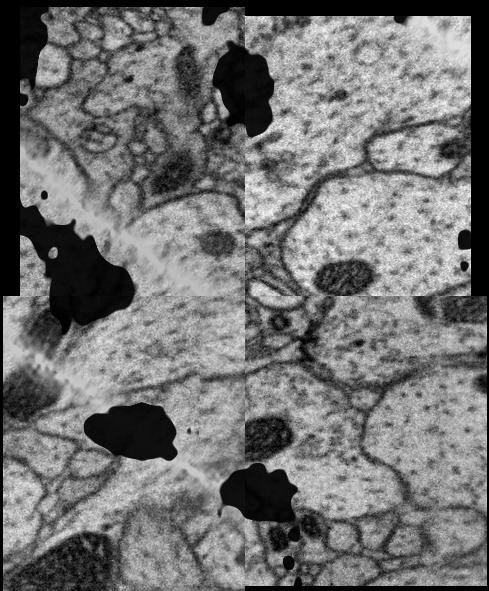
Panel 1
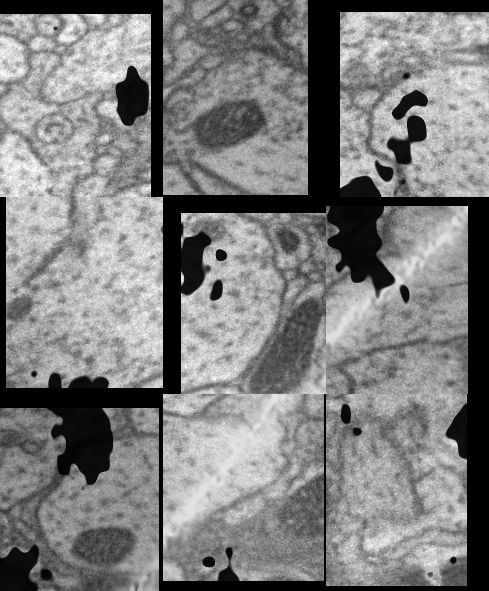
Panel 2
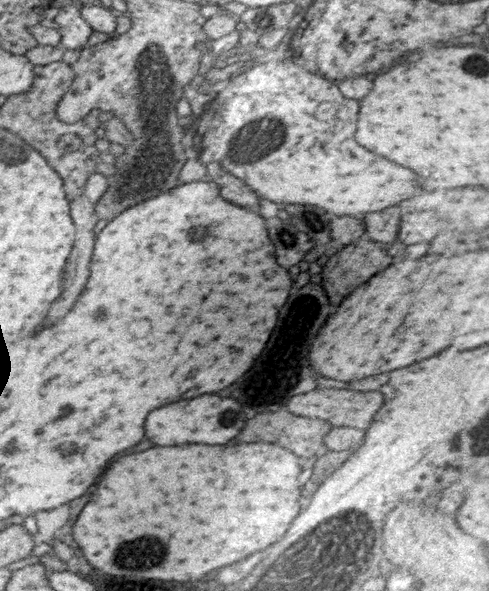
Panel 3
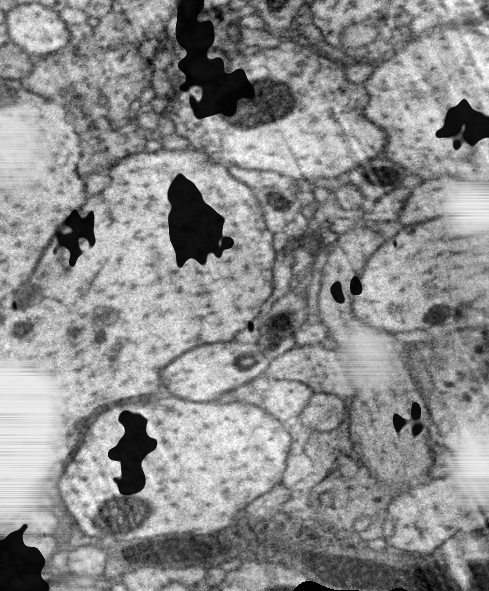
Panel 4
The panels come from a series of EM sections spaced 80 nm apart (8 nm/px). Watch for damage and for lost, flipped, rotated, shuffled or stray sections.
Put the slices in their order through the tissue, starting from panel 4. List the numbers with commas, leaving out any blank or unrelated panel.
4, 2, 1, 3

